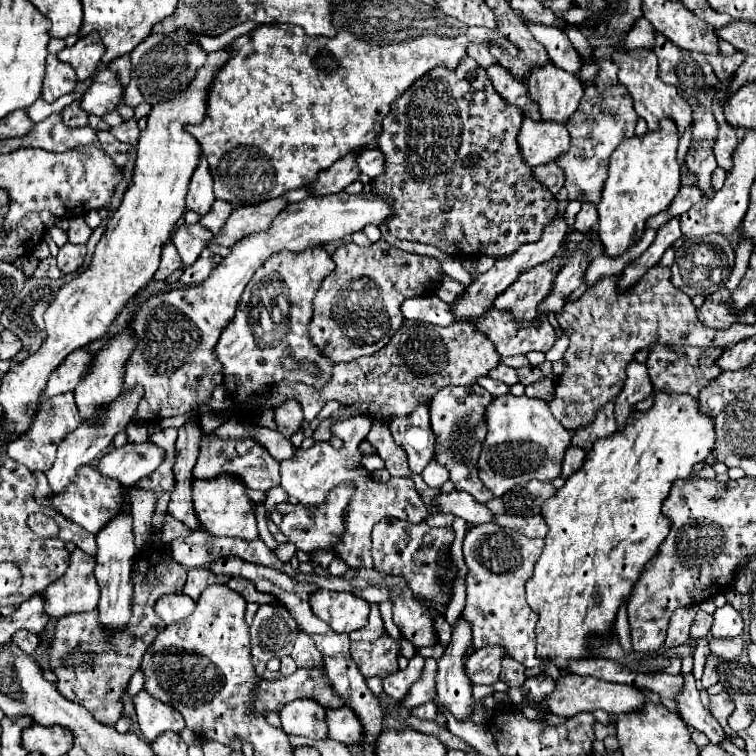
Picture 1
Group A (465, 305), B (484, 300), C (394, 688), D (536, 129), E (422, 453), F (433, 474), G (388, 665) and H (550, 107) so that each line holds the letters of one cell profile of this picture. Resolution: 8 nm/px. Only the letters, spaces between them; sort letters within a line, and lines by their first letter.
A B
C
D
E
F
G
H

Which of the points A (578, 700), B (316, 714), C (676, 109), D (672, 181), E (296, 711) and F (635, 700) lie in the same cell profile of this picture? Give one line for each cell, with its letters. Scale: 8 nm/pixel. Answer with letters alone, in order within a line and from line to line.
A F
B E
C
D

